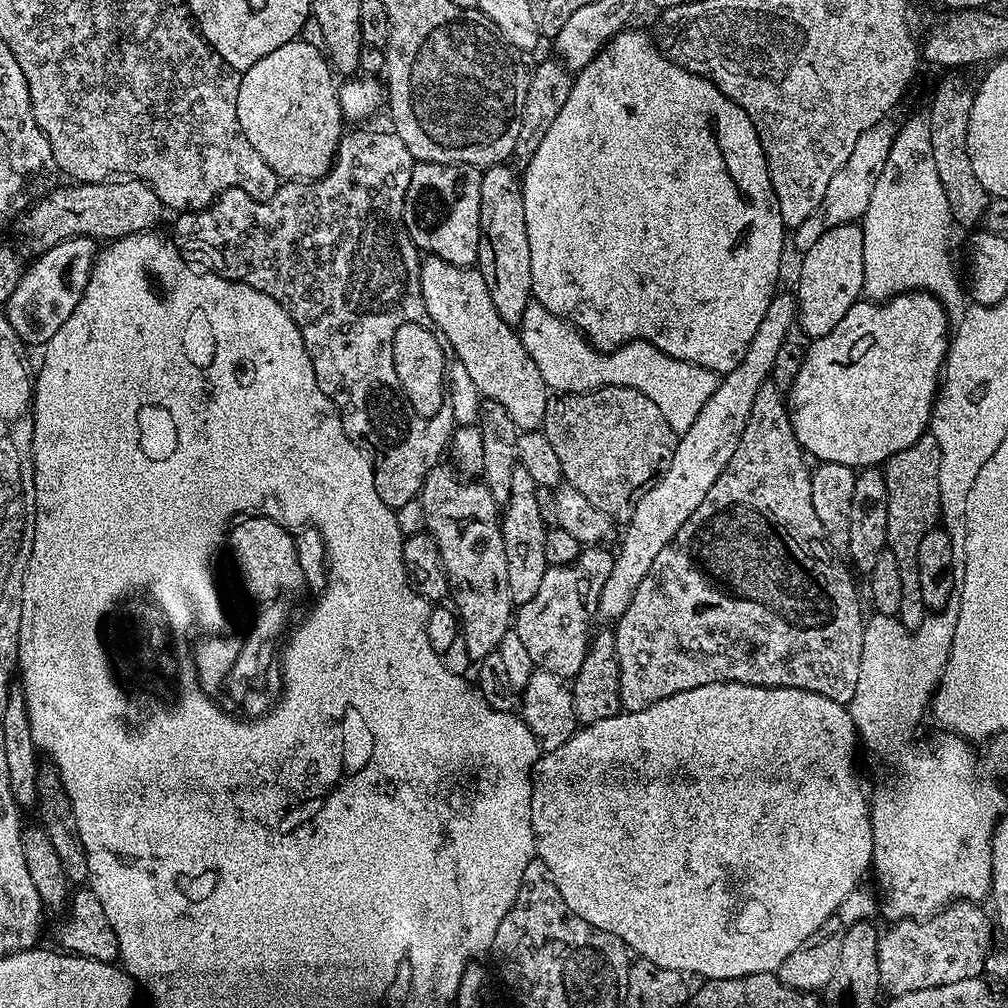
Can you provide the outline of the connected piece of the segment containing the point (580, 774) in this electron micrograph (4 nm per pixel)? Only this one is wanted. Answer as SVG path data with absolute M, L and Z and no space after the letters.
M707 684L698 686L694 690L682 690L678 694L670 694L670 698L662 698L662 702L654 702L654 706L646 706L637 712L621 711L614 718L602 718L593 724L585 724L577 727L574 735L562 746L554 750L544 752L536 765L532 768L532 801L530 802L530 814L532 815L532 833L536 839L536 856L550 870L554 886L558 886L558 894L578 914L578 918L586 918L590 926L598 930L606 930L618 938L639 959L654 962L654 966L662 966L666 970L678 970L693 977L700 976L704 980L725 980L726 978L742 978L759 972L775 973L826 922L831 916L837 915L842 900L848 894L858 888L861 883L860 875L869 871L872 862L872 818L870 815L870 800L867 795L856 792L856 772L852 769L852 759L858 752L858 737L852 716L847 707L822 694L814 694L797 688L763 688L762 686L750 686L749 684Z

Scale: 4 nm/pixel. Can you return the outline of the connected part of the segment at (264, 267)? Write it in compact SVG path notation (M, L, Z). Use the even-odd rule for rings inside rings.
M360 126L357 127L360 128L357 132L348 130L341 135L336 159L332 161L332 169L326 175L321 176L319 180L281 183L274 198L269 200L255 200L250 198L250 194L246 194L246 190L231 188L223 192L217 200L212 201L207 208L199 208L196 212L179 213L175 217L177 219L176 225L173 226L172 232L170 231L170 236L185 261L191 262L193 260L194 263L201 264L199 266L201 269L215 272L217 276L227 280L238 280L241 284L254 286L258 290L270 294L270 298L274 298L274 302L278 302L282 306L282 310L286 310L286 314L290 314L290 318L294 318L294 322L302 334L304 348L312 359L314 374L318 378L318 386L322 390L322 394L330 397L335 404L350 442L354 442L354 446L358 446L366 452L368 459L372 461L374 486L378 490L378 498L382 498L382 502L386 502L386 506L395 510L398 506L406 506L406 502L419 497L420 487L424 485L426 474L430 474L430 470L435 464L441 463L443 456L440 455L443 452L445 455L446 449L449 447L456 419L454 418L454 410L450 410L450 406L446 402L436 414L416 412L412 398L404 396L404 382L400 378L398 364L390 356L392 352L396 352L396 336L404 326L418 326L420 330L424 330L426 326L434 326L434 330L438 330L438 326L430 318L420 293L421 253L413 246L412 239L408 237L408 231L404 225L404 195L410 186L410 178L412 177L414 167L412 155L410 150L406 150L406 142L402 142L402 138L398 138L395 131L375 132L372 128L364 127L368 126Z

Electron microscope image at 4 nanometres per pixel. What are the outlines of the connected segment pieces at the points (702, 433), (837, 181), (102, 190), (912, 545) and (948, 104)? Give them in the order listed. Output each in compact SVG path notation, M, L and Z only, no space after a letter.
M777 291L772 297L770 306L766 306L766 318L758 325L754 338L750 338L746 358L734 366L734 370L723 373L719 377L714 394L702 406L698 418L694 418L694 426L690 430L679 433L674 450L674 458L670 462L670 470L662 474L660 481L642 497L642 502L634 510L634 514L626 521L628 528L624 532L624 541L620 544L620 553L615 553L612 561L612 573L606 578L606 586L602 586L599 619L615 622L630 606L634 598L634 590L646 578L654 558L678 534L682 522L698 510L702 498L710 491L710 486L718 482L718 474L726 470L730 458L734 458L734 450L738 450L738 442L742 438L742 430L746 430L746 422L750 418L750 410L754 406L754 398L758 390L769 383L774 358L778 358L778 350L782 350L784 341L789 339L788 332L798 320L798 301L791 291Z
M881 122L876 127L866 130L866 134L858 138L850 158L846 158L838 174L830 178L830 186L826 186L826 198L822 198L818 210L814 210L814 214L810 214L810 218L806 218L802 226L794 229L796 244L800 250L814 246L814 242L818 242L818 238L822 238L826 230L834 226L851 224L863 217L866 206L870 202L870 190L874 190L874 182L878 182L878 174L882 174L882 166L886 166L886 154L890 154L892 149L893 135L894 128L891 128L888 122Z
M120 178L102 184L68 182L65 188L56 186L41 196L19 217L18 225L21 234L29 236L37 244L37 249L43 250L75 236L91 236L97 242L111 242L129 234L146 232L157 227L160 212L162 205L158 194L154 194L152 187L142 180Z
M925 434L914 442L914 446L906 446L906 450L898 450L889 460L884 461L882 471L886 482L886 538L887 551L898 558L898 574L902 574L902 606L898 624L901 629L914 630L923 622L926 609L922 602L922 586L918 582L918 542L922 542L931 528L937 527L940 518L940 495L938 494L938 470L942 462L942 450L938 450L938 442L930 434Z
M944 74L941 76L944 77L937 82L936 89L932 92L932 105L926 109L928 125L930 126L930 147L934 149L934 166L938 170L938 179L942 182L942 191L946 194L946 202L950 202L953 221L959 227L961 224L962 227L968 228L967 230L972 230L983 221L984 212L988 208L990 199L988 192L982 186L982 182L978 182L978 178L974 175L974 166L970 166L970 154L966 146L968 119L970 118L970 110L974 106L976 93L973 85L968 85L968 80L964 77L967 75Z

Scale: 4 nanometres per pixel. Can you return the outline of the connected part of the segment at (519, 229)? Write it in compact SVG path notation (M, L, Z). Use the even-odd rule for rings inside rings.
M507 163L494 164L480 174L480 249L476 255L478 271L490 290L498 318L519 325L532 295L530 274L530 238L526 234L526 206L521 177Z

